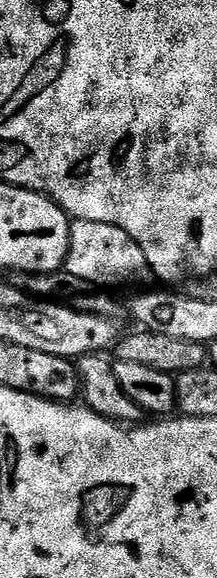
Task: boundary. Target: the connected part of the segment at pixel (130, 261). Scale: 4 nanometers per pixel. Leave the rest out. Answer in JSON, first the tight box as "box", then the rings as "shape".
{"box":[63,221,154,288],"shape":[[[74,221],[69,228],[69,255],[65,257],[63,267],[71,276],[79,276],[83,280],[91,280],[96,286],[113,288],[109,286],[137,286],[140,282],[154,281],[153,270],[147,264],[147,256],[143,256],[143,248],[123,232],[123,228],[111,224],[99,224],[98,222]]]}

